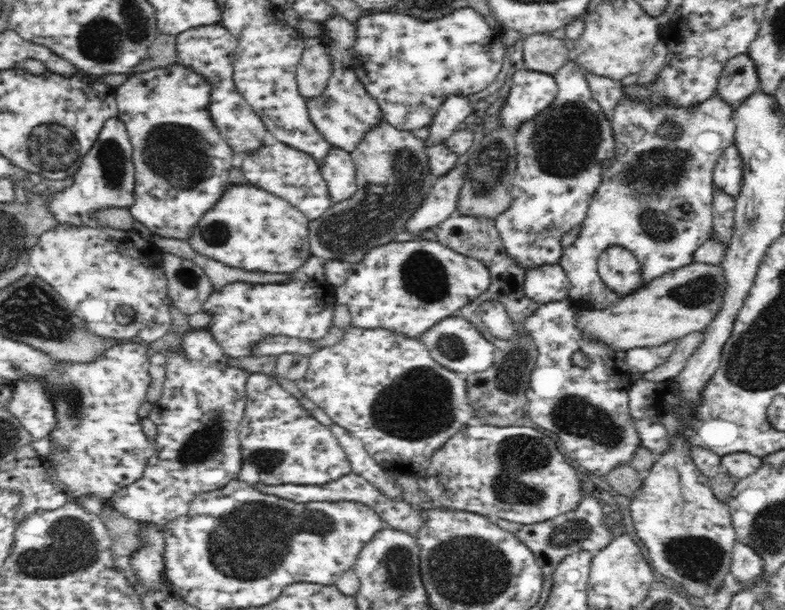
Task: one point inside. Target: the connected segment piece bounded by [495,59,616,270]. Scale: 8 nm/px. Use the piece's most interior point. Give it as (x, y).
(562, 152)

